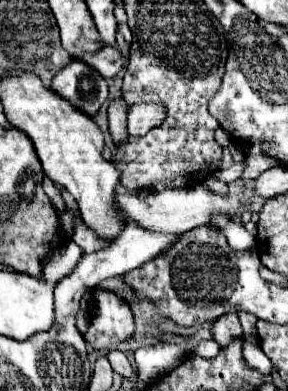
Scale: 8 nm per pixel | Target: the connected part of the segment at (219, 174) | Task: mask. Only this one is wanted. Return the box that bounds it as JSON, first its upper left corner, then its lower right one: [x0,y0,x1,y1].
[212,162,244,184]

